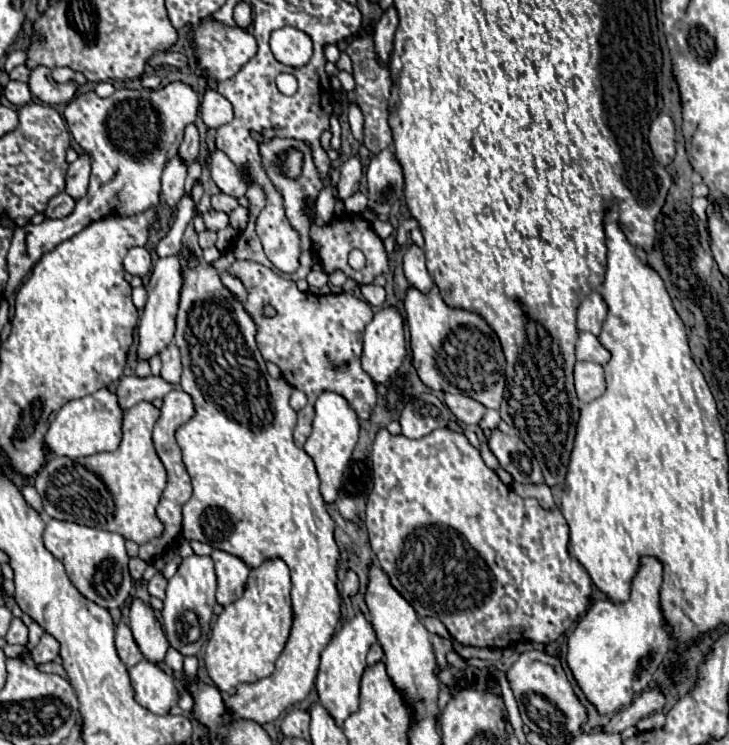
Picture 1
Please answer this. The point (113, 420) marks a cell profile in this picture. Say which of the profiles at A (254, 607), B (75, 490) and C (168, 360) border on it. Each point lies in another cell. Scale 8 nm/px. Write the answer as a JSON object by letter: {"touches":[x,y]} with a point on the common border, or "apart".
{"A":"apart","B":{"touches":[101,451]},"C":"apart"}

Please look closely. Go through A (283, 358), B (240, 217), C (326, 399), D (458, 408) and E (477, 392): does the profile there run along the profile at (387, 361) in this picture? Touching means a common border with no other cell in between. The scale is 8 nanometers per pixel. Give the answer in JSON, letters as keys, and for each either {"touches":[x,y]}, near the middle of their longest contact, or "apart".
{"A":{"touches":[362,352]},"B":"apart","C":"apart","D":"apart","E":{"touches":[406,330]}}

